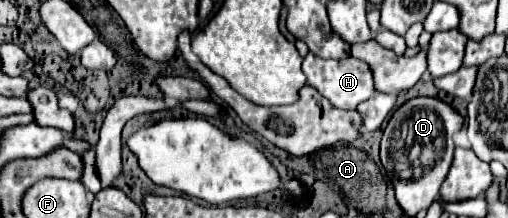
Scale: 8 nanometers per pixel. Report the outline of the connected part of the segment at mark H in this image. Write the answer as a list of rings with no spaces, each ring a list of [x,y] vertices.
[[[309,52],[303,60],[303,72],[307,76],[307,82],[311,86],[315,86],[337,108],[357,108],[361,102],[365,102],[367,98],[371,98],[377,92],[375,84],[373,84],[371,66],[365,64],[365,60],[359,60],[353,56],[347,56],[341,60],[325,60],[325,58]]]

